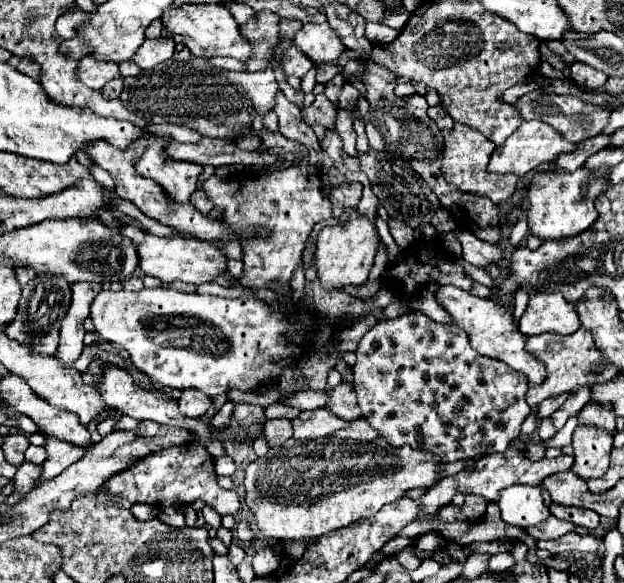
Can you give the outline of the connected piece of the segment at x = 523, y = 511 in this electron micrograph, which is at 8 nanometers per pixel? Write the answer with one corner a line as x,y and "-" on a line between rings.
509,486
499,492
497,506
501,520
519,528
529,528
549,518
549,508
543,504
539,486

